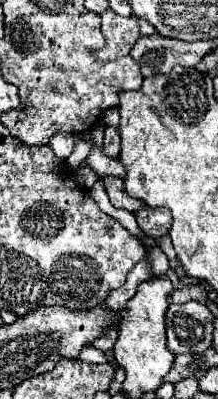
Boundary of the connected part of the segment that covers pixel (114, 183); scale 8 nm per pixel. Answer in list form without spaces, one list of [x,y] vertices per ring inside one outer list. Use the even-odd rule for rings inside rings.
[[[105,176],[105,178],[101,178],[101,182],[103,182],[103,186],[107,190],[107,196],[109,196],[109,200],[111,200],[111,204],[115,208],[125,208],[129,212],[135,212],[135,210],[139,210],[139,208],[145,206],[141,200],[137,200],[133,196],[127,196],[121,178],[117,178],[117,176]]]

